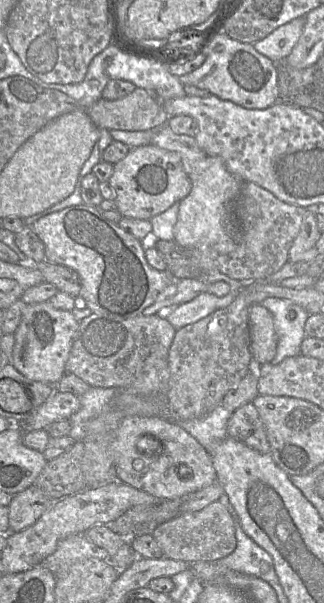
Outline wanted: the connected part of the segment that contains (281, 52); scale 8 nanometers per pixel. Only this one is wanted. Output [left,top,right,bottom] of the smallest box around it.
[252,16,305,63]

